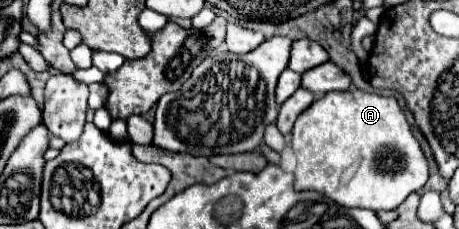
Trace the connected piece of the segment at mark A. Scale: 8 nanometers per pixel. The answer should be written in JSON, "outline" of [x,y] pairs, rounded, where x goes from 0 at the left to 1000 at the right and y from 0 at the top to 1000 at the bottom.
{"outline":[[[747,397],[712,406],[669,467],[643,528],[638,555],[638,668],[647,686],[643,738],[643,825],[647,834],[691,834],[743,904],[786,904],[808,921],[865,913],[882,860],[913,834],[930,773],[930,694],[895,581],[895,555],[861,424],[834,424],[795,397]]]}

